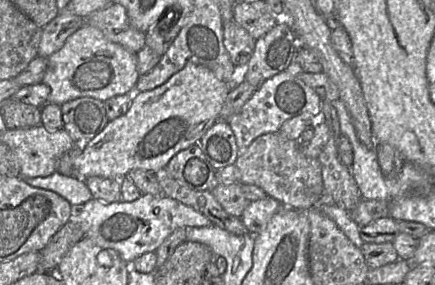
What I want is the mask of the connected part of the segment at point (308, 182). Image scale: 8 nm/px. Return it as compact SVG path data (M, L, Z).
M278 131L257 137L234 164L240 172L240 184L256 185L267 196L295 210L308 211L324 193L319 159L306 157L297 141L285 138Z

